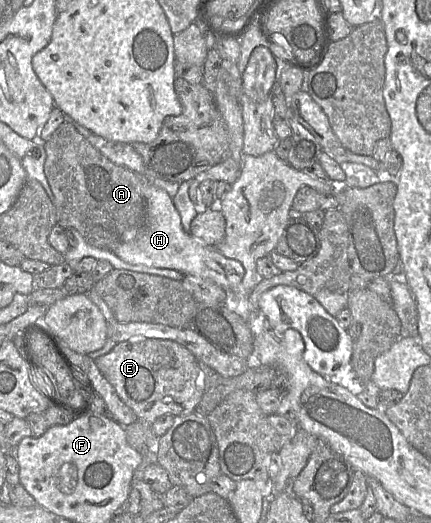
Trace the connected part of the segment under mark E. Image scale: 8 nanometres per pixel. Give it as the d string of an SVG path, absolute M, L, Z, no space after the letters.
M132 339L120 342L94 363L141 422L152 424L164 414L179 416L193 413L203 394L199 362L187 348L172 340Z

